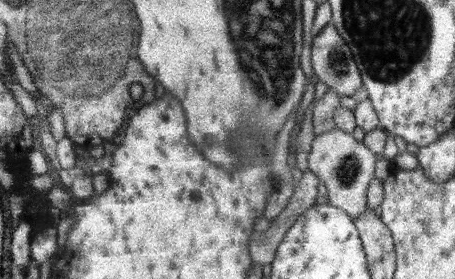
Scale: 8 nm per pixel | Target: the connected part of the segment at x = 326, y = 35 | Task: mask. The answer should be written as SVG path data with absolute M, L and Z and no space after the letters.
M328 22L311 39L310 61L313 76L327 85L339 97L352 97L362 90L358 68L351 51L338 35L332 22Z

